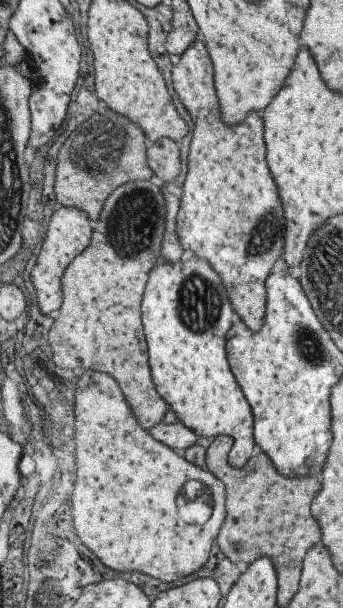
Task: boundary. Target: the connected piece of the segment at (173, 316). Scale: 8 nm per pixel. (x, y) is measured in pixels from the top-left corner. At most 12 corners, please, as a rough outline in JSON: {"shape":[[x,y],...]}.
{"shape":[[182,251],[148,273],[140,319],[156,393],[227,463],[260,450],[224,355],[234,313]]}

